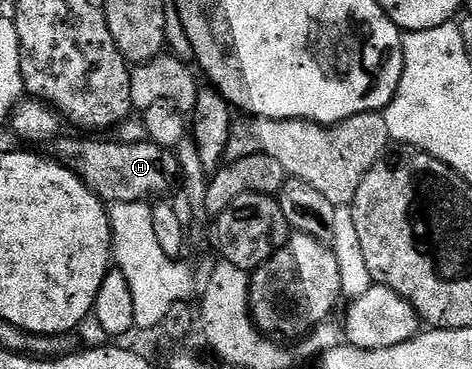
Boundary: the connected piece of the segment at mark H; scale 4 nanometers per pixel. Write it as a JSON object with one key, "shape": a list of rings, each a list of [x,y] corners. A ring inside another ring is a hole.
{"shape":[[[60,136],[50,143],[50,157],[61,165],[68,166],[104,204],[155,200],[167,196],[180,181],[180,166],[174,153],[152,140],[93,142],[89,136],[67,137]]]}

